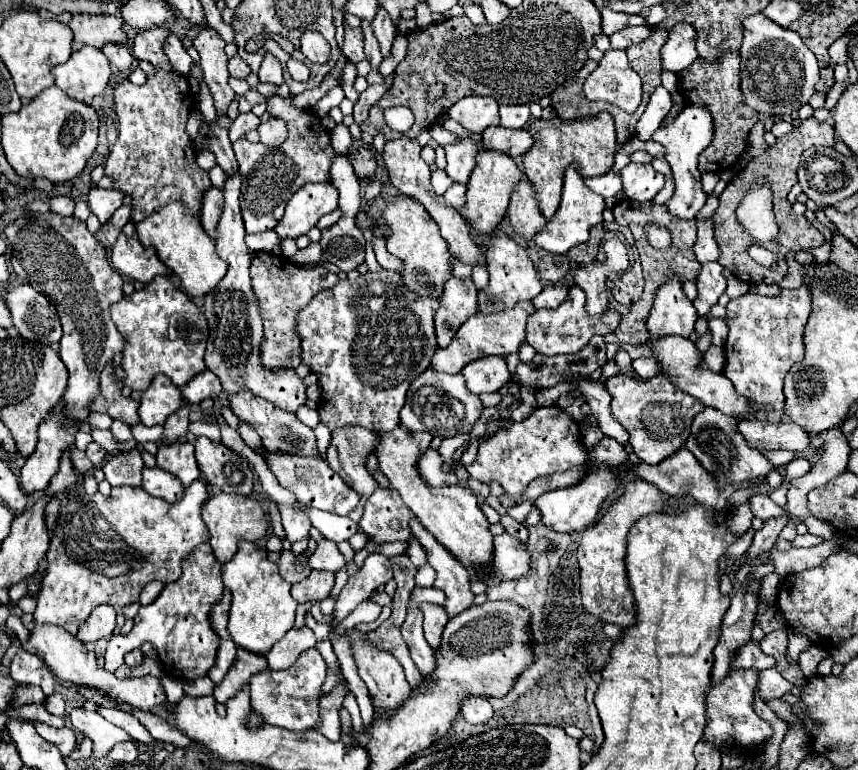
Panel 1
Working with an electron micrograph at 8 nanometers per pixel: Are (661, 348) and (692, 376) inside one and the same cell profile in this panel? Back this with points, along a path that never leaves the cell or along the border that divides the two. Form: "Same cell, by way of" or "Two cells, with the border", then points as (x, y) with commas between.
Same cell, by way of (676, 365)

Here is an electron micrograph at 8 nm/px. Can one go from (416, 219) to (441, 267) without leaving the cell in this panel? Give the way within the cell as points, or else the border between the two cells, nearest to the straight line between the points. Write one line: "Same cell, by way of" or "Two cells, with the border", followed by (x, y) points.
Same cell, by way of (430, 242)

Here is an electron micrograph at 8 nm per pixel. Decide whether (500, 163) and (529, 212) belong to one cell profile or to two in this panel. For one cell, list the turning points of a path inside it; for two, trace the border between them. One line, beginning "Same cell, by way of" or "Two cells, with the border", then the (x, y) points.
Two cells, with the border (506, 216), (508, 207), (510, 206), (511, 196), (513, 195), (513, 192), (515, 191), (517, 184), (521, 181), (523, 174)

